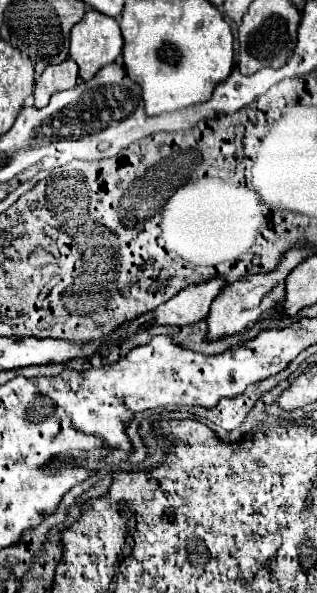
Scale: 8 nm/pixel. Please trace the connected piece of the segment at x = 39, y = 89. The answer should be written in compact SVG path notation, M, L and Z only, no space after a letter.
M72 60L46 66L34 86L34 106L44 108L52 94L74 88L78 84L78 66Z

